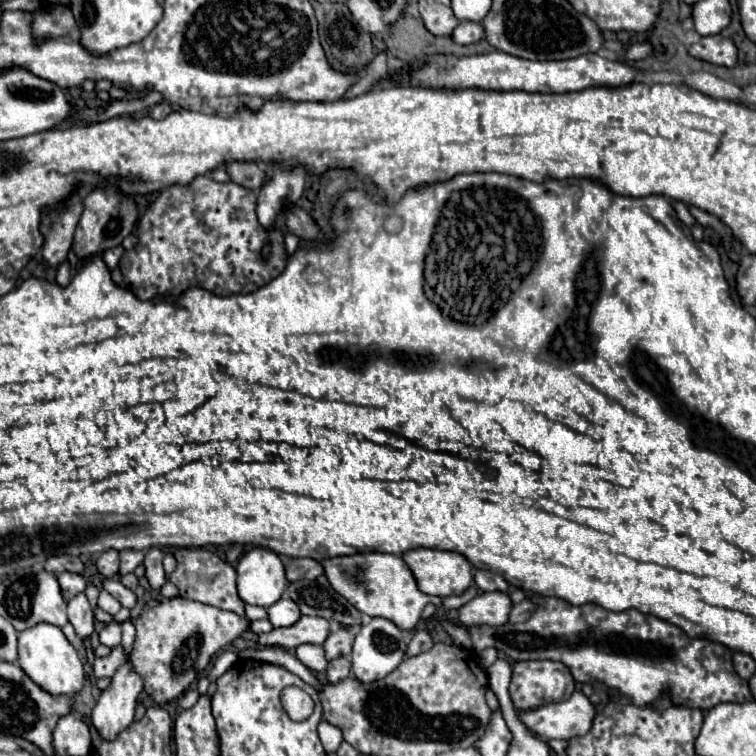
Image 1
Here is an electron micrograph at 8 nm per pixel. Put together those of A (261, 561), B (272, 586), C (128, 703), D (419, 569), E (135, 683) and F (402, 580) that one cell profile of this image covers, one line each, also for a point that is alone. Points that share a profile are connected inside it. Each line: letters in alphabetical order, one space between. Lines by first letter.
A B
C E
D
F

